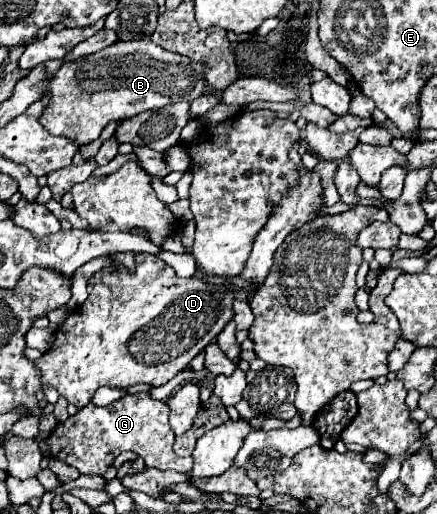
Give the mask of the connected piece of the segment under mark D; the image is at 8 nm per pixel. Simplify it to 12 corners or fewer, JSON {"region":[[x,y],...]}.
{"region":[[103,268],[37,360],[77,408],[163,386],[257,292]]}

